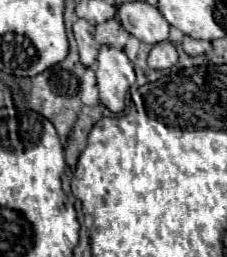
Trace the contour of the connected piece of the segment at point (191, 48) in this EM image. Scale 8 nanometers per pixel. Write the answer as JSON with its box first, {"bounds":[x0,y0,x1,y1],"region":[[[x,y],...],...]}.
{"bounds":[183,36,211,56],"region":[[[185,36],[183,38],[183,50],[189,56],[199,56],[199,54],[207,54],[211,50],[211,42],[203,42],[203,40],[195,40]]]}

